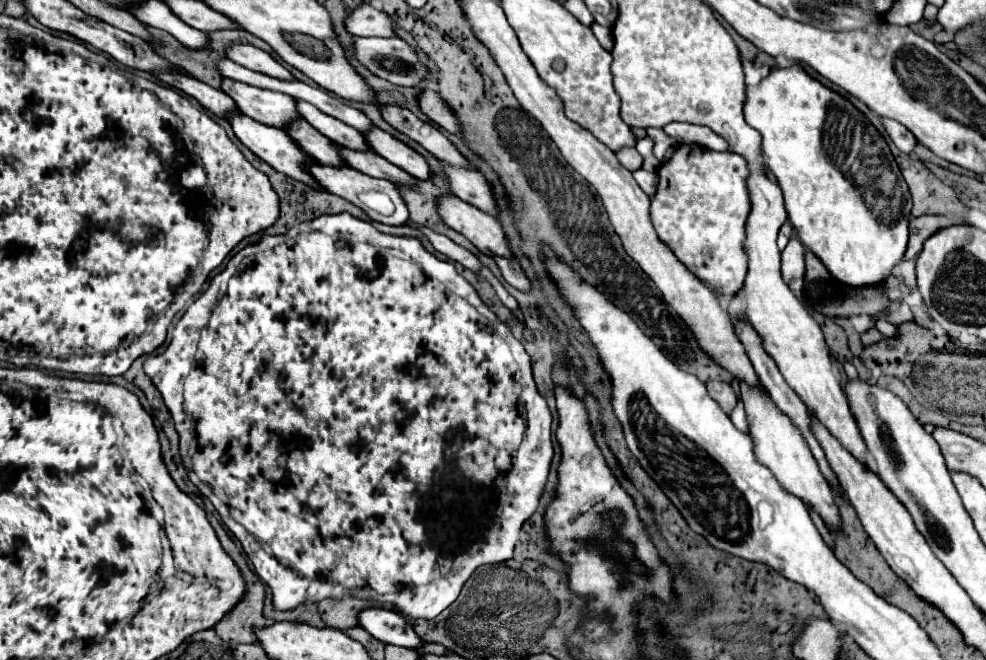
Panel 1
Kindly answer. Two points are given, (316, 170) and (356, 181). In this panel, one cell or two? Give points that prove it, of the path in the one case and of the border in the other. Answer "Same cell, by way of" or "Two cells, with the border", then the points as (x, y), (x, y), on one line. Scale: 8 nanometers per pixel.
Same cell, by way of (336, 181)

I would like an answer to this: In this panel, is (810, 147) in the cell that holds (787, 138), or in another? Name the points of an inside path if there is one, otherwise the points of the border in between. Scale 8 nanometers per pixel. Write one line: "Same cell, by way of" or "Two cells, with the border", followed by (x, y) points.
Same cell, by way of (798, 145)

